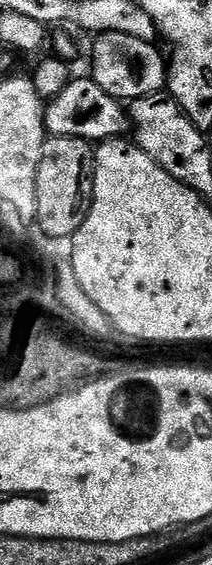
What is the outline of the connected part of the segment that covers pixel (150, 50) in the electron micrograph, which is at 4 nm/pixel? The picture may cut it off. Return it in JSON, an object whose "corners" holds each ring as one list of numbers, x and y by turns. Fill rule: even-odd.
{"corners":[[103,34,93,46,93,70,91,76,103,92,118,100,132,100,157,96,167,86,167,62,161,59,158,48,152,42,135,40,135,36]]}

